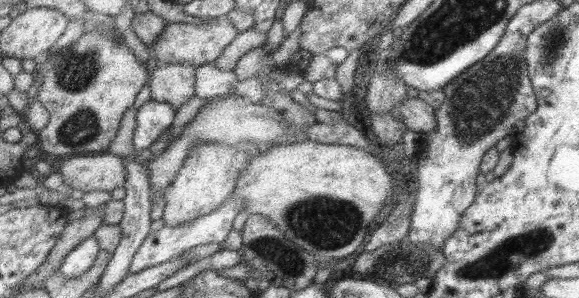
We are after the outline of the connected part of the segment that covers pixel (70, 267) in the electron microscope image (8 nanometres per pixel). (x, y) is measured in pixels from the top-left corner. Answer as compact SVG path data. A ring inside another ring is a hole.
M94 235L85 238L78 246L66 254L57 271L69 277L84 274L92 266L94 258L99 254L98 245Z

